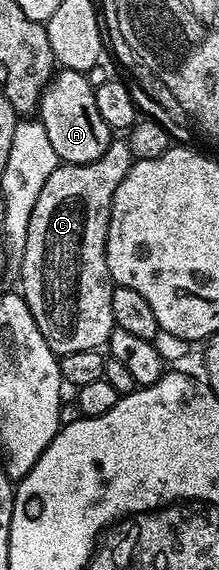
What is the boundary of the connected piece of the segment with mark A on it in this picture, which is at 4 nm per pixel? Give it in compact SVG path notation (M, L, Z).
M61 69L53 73L52 81L44 87L38 117L46 128L46 136L50 136L50 144L54 144L54 152L61 163L86 164L98 160L113 142L113 131L108 129L106 120L102 120L98 104L94 104L95 95L95 89L87 82L86 74L73 70Z

